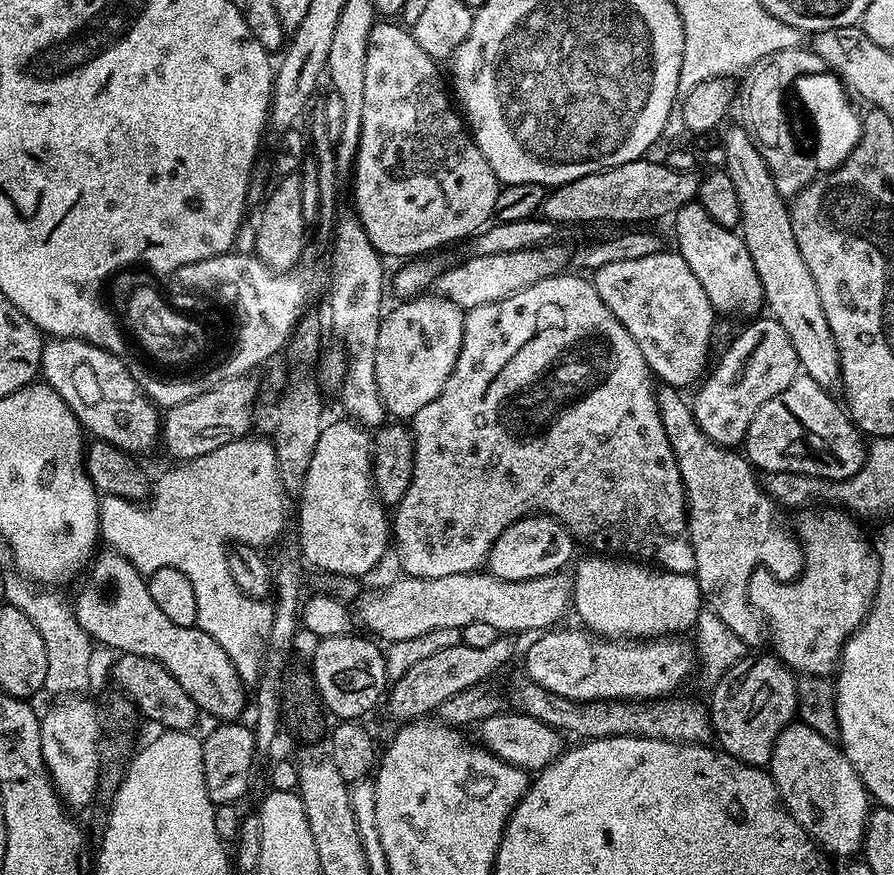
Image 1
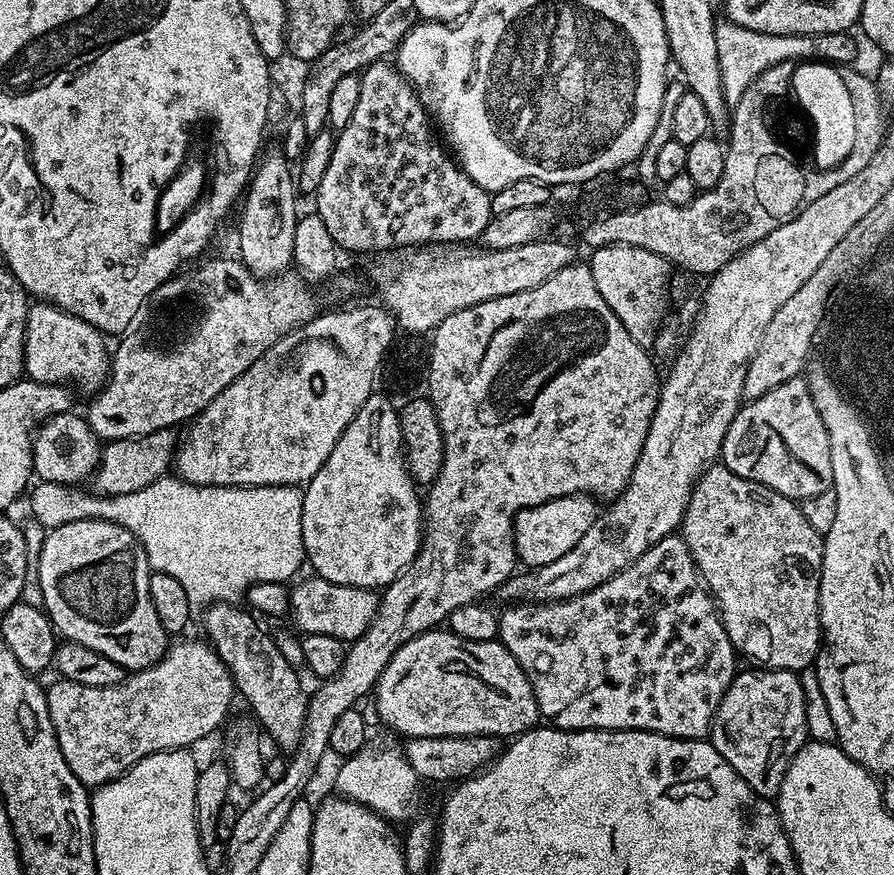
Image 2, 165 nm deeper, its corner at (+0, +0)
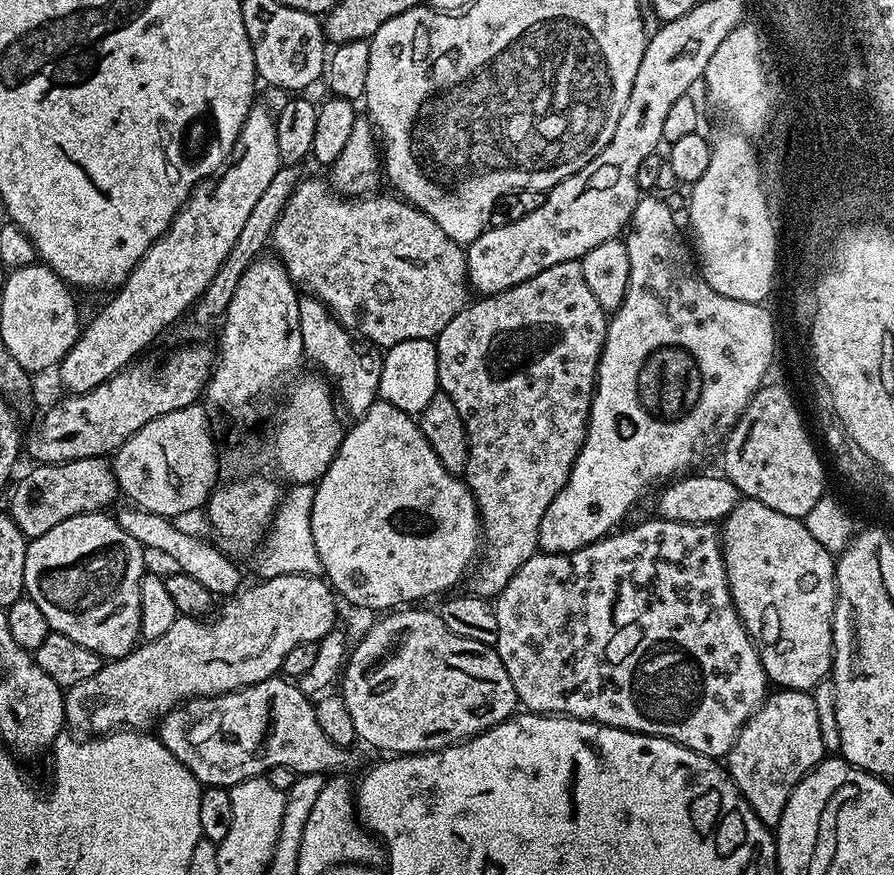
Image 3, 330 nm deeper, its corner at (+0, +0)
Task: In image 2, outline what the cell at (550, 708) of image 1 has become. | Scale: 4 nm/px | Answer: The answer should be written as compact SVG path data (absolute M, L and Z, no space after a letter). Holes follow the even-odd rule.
M429 630L408 640L380 671L374 689L376 712L404 738L446 738L447 736L494 736L515 738L537 727L540 707L534 698L530 678L518 666L518 658L499 639L470 642L447 630Z

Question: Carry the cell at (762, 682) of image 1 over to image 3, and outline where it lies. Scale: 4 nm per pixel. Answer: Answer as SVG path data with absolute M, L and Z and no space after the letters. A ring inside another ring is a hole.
M781 688L773 691L760 705L757 712L742 726L736 735L734 746L726 757L726 771L736 783L736 788L744 795L744 800L754 810L756 817L770 830L775 829L782 818L782 810L786 810L786 802L790 802L790 794L794 786L820 765L825 759L826 749L822 742L822 729L818 727L818 710L814 707L811 692L799 692L793 688Z

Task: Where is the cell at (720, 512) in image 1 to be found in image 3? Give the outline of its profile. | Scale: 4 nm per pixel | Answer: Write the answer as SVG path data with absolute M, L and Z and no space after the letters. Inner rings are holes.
M741 498L738 506L734 506L734 510L730 510L730 514L724 517L719 533L720 549L724 555L726 578L730 586L732 601L738 610L738 618L744 624L744 629L747 630L749 638L756 646L756 652L760 656L760 661L769 681L777 689L793 688L799 692L811 692L818 686L818 682L822 682L832 671L832 619L834 618L834 606L836 605L836 560L833 553L828 552L826 546L821 546L810 535L810 530L806 530L803 519L778 514L778 510L770 510L770 506L747 498Z

